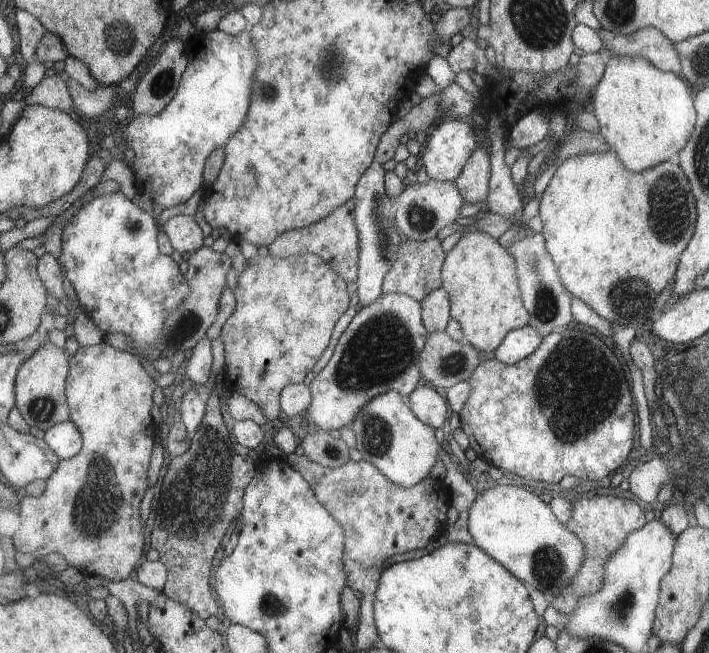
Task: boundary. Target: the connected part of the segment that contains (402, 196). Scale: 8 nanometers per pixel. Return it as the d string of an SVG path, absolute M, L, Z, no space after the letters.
M429 178L425 184L417 181L413 184L406 182L402 192L395 198L397 211L394 219L399 232L413 241L433 239L445 226L452 224L459 216L459 209L464 199L453 181L435 181Z

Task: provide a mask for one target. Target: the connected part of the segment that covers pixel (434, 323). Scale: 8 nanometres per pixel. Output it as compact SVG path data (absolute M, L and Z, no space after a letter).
M440 287L428 293L420 303L420 316L423 318L424 328L427 333L445 331L450 322L449 303L447 294Z

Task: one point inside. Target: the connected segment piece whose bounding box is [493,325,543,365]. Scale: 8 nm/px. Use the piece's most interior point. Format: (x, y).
(520, 343)

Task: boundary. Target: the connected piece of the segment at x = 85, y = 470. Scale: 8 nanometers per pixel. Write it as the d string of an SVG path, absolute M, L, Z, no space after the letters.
M101 342L95 346L79 346L77 352L68 358L68 375L64 381L64 396L68 404L68 420L79 429L80 436L83 438L83 447L77 452L77 455L69 459L61 459L57 464L56 471L48 477L46 488L41 496L21 497L19 499L19 528L11 537L13 547L16 552L24 554L33 554L33 556L43 556L49 553L57 553L65 558L67 564L75 567L81 575L97 575L104 577L109 581L123 581L129 578L131 570L135 568L135 562L143 554L143 526L141 526L141 516L139 516L139 502L145 494L147 488L147 466L149 466L149 456L151 456L151 446L153 446L153 430L151 428L151 396L155 390L155 382L147 376L147 372L141 368L137 355L129 352L115 350L107 344Z

